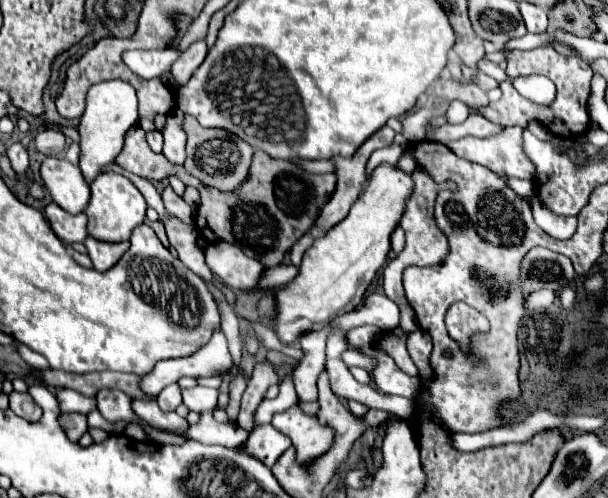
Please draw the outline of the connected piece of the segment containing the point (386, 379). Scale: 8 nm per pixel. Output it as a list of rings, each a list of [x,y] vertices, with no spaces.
[[[362,347],[362,351],[378,357],[378,369],[372,373],[372,383],[376,385],[376,389],[380,393],[416,399],[416,395],[420,391],[420,379],[418,377],[410,377],[404,371],[400,371],[396,367],[396,363],[386,353],[374,351],[372,347]]]

